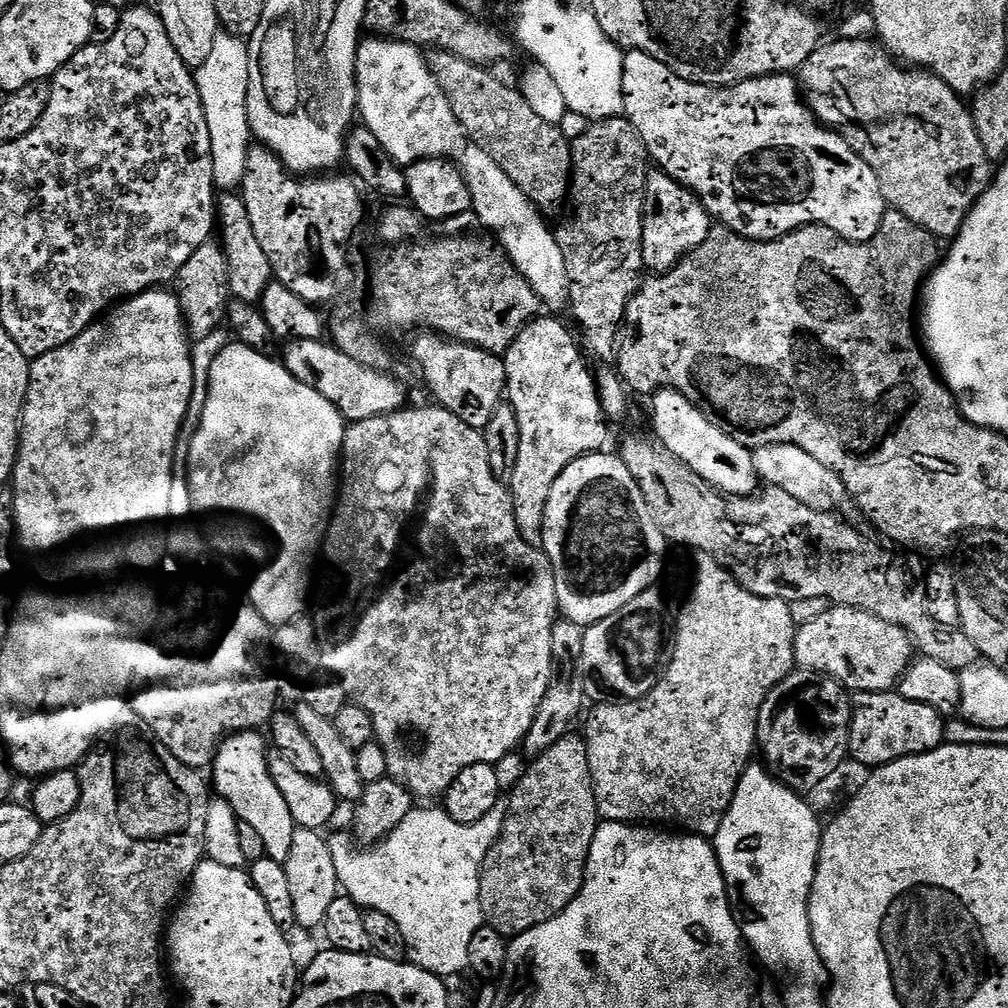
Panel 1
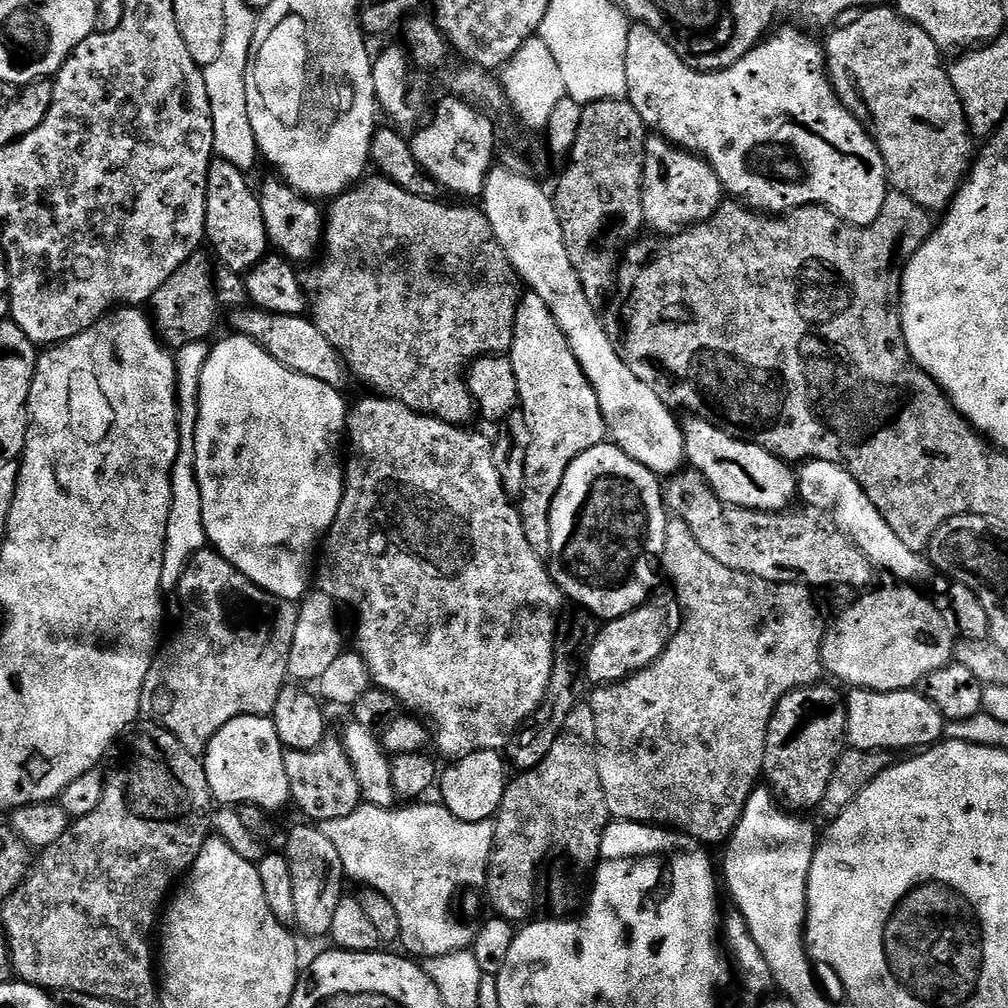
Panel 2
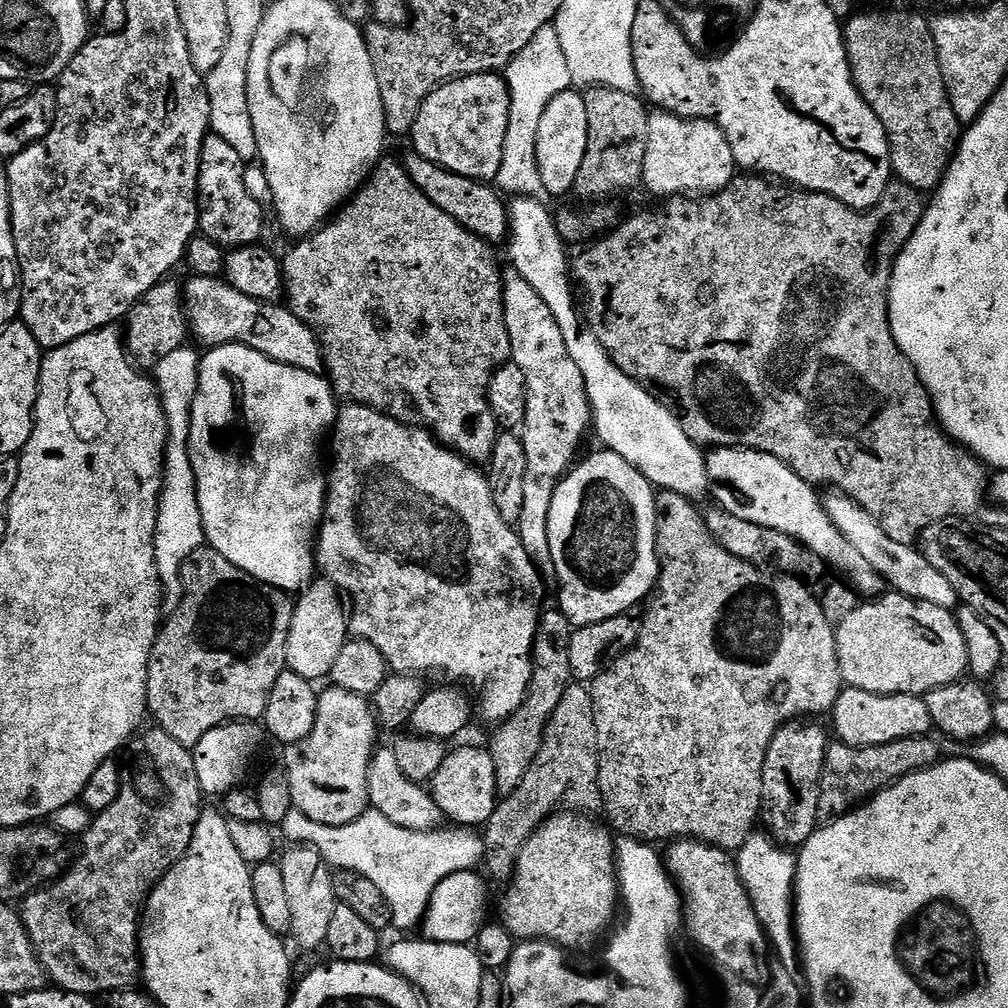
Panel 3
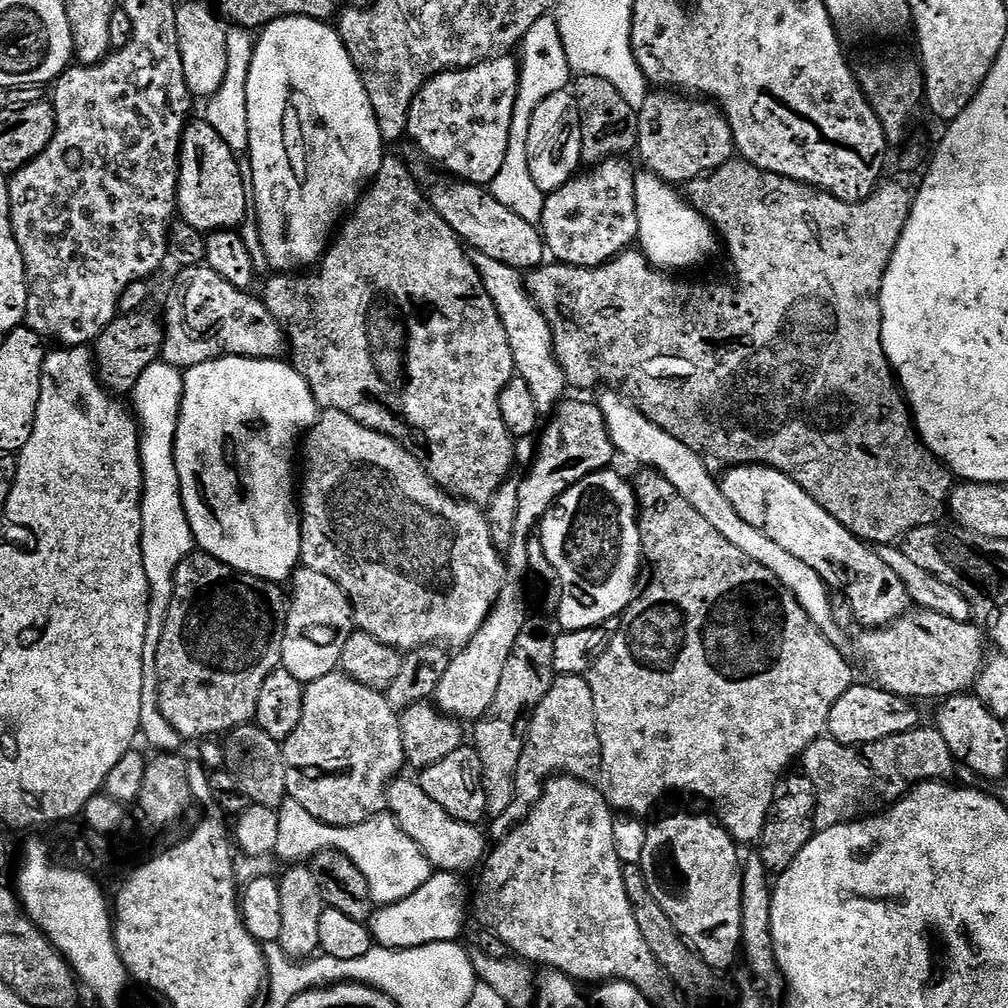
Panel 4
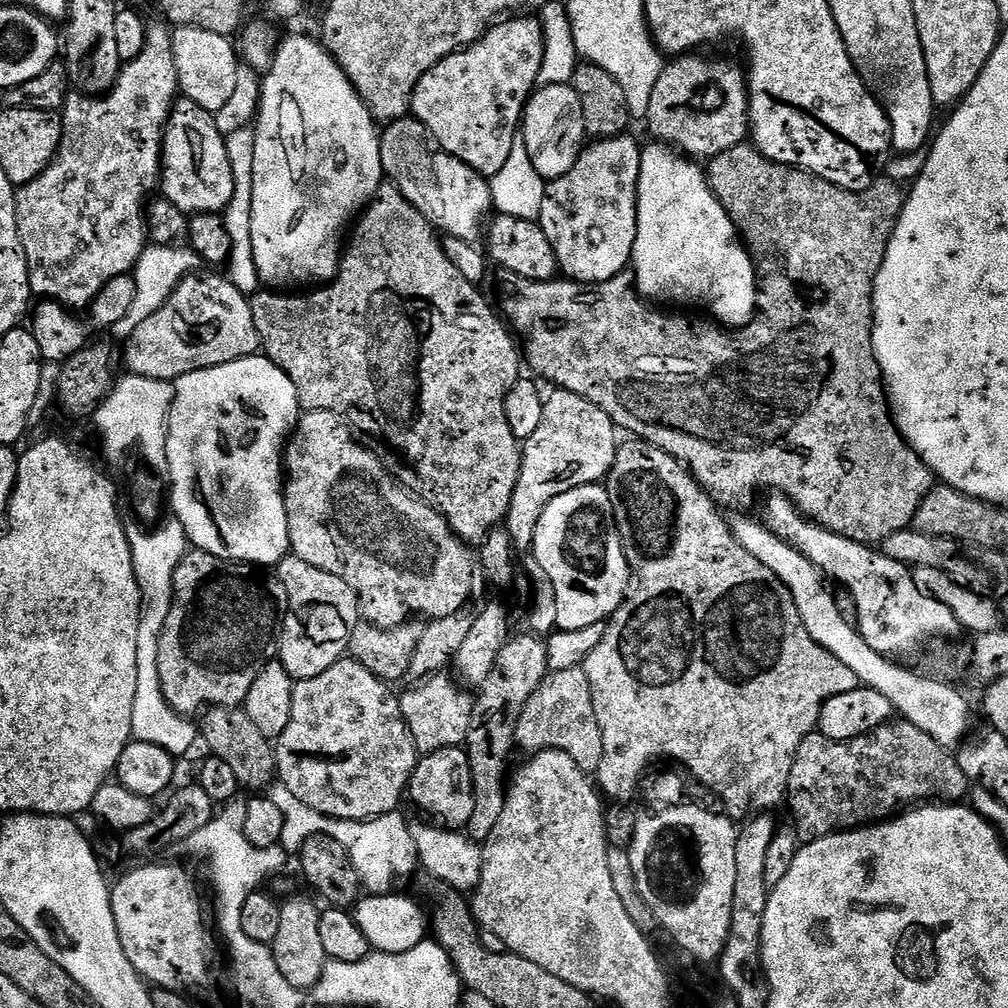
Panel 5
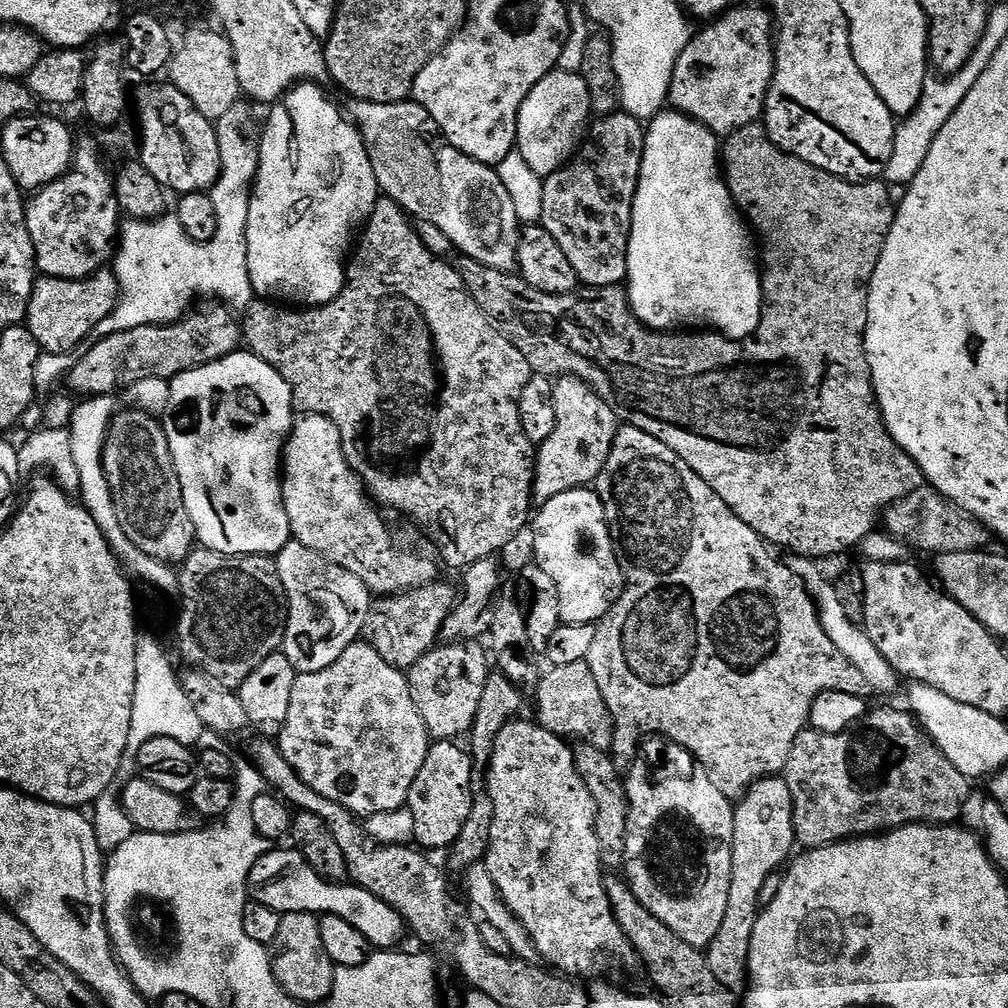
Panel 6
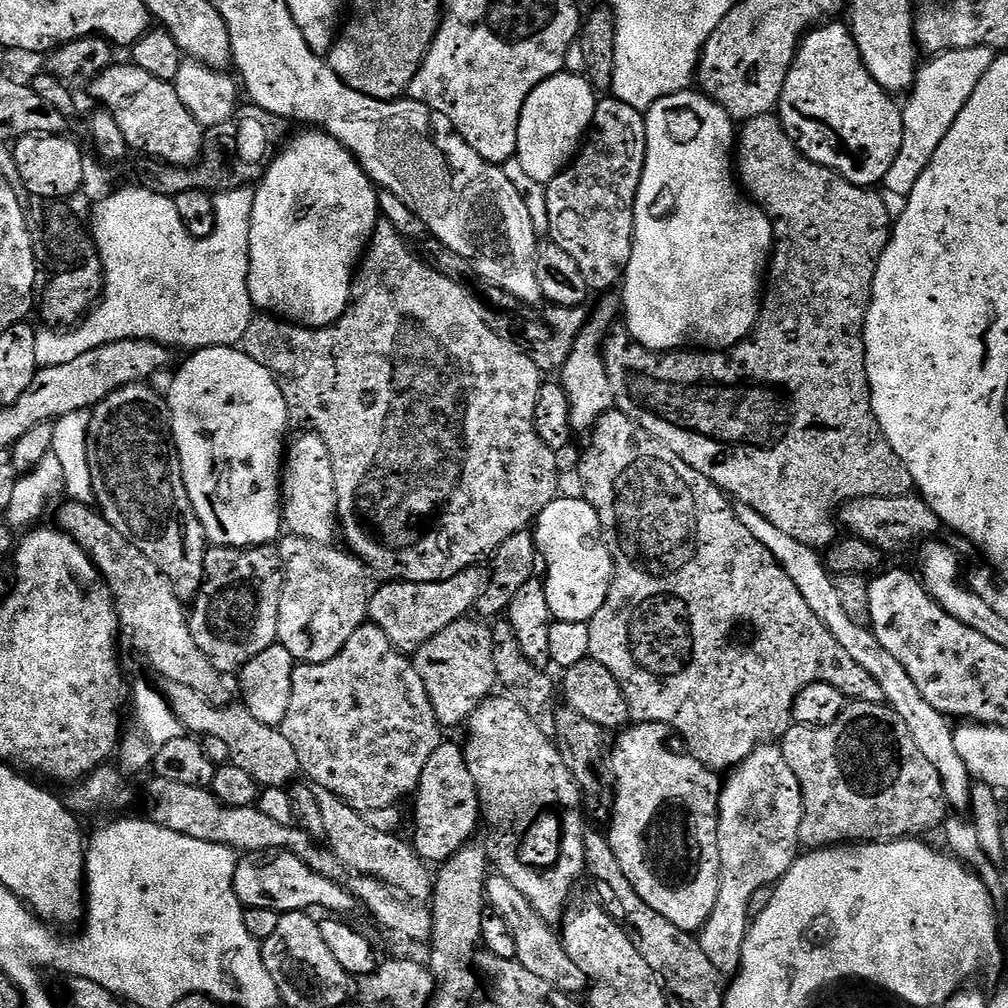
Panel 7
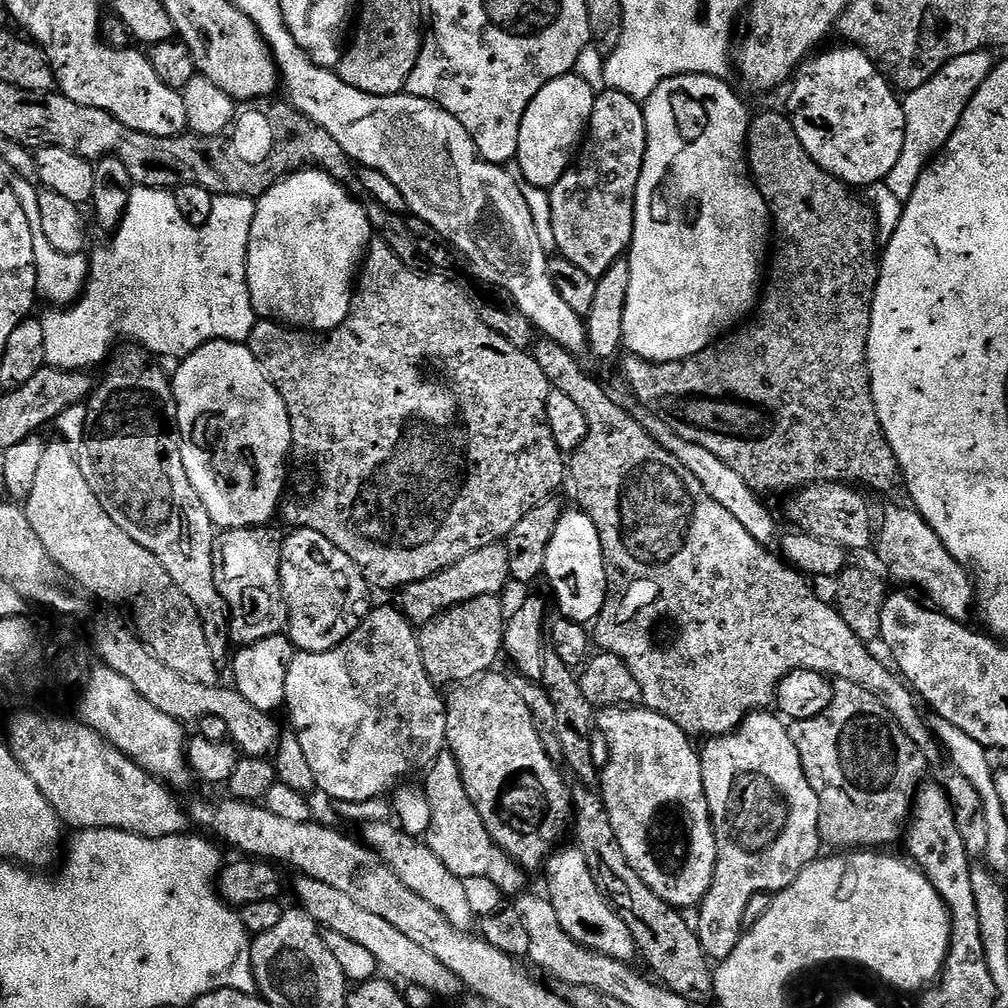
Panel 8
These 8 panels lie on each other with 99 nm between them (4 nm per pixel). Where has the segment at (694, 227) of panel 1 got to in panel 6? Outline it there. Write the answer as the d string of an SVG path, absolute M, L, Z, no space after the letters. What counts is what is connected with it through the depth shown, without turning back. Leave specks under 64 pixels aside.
M733 6L720 13L704 28L693 35L691 42L682 50L674 66L674 74L668 91L668 104L675 111L689 116L699 124L705 124L717 137L727 138L734 130L747 124L757 123L764 115L764 103L774 78L776 54L774 51L774 20L763 7L739 8Z

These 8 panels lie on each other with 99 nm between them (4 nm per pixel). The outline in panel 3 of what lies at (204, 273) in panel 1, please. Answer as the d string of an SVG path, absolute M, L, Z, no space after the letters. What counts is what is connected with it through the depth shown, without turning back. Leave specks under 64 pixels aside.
M165 278L154 285L140 301L128 311L126 325L126 347L128 355L141 369L154 370L162 358L174 354L174 350L185 347L189 339L188 313L184 311L184 294L175 279Z

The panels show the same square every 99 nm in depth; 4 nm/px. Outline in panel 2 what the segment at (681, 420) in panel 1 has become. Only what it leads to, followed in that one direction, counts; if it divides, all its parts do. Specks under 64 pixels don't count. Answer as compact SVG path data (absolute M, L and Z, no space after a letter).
M699 418L685 419L684 454L687 463L704 476L704 481L722 502L755 512L783 512L798 496L798 480L787 463L771 456L762 446L736 440Z

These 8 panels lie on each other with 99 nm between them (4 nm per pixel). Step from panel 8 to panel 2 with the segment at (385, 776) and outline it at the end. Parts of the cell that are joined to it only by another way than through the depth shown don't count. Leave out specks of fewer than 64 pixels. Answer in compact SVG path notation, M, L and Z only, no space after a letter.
M325 738L318 747L309 752L285 751L284 758L291 799L312 819L309 821L346 818L346 814L350 814L362 803L356 775L339 739Z

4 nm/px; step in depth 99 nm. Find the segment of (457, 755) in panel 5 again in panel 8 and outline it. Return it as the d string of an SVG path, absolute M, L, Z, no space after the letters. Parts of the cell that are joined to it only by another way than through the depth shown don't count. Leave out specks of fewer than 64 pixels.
M447 750L441 752L440 757L426 770L424 778L422 789L430 804L426 843L428 849L438 858L438 862L442 862L442 866L446 866L450 874L459 876L465 882L489 880L498 891L505 892L509 898L521 895L525 891L525 869L511 860L486 830L474 802L470 802L470 794L466 794L462 770L458 770L454 754Z

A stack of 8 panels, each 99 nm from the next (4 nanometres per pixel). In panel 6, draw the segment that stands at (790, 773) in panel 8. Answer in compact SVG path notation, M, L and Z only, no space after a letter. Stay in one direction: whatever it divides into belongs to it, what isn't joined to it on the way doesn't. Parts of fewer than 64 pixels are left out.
M769 778L753 784L748 795L734 808L730 898L718 936L706 950L710 970L714 978L718 978L722 986L726 986L726 990L737 994L745 991L748 983L750 938L754 934L758 915L758 890L762 882L770 878L770 874L780 872L789 863L793 855L792 848L796 847L792 795L787 784L780 778Z

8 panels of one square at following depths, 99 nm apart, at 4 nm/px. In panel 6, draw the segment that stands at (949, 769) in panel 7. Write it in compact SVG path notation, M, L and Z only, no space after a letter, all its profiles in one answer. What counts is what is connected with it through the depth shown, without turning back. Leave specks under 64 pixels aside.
M789 555L786 563L792 573L804 583L804 589L815 602L816 612L820 615L822 622L822 630L826 630L830 642L834 642L834 646L838 646L838 650L842 650L842 654L846 654L846 658L850 662L854 662L855 668L862 673L865 685L871 691L873 688L874 691L881 692L884 696L894 695L902 683L901 677L894 670L894 666L890 666L890 662L886 662L886 658L882 658L882 650L878 650L878 646L874 646L874 642L870 642L868 633L864 631L863 627L850 622L850 618L846 618L846 610L838 598L836 585L831 579L828 581L824 577L824 572L820 569L823 567L817 561L807 560L805 556Z

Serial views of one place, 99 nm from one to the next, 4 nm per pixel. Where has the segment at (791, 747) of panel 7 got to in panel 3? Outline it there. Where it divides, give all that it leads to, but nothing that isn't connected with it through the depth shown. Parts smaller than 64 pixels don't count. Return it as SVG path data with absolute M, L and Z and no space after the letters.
M915 736L909 740L890 742L882 746L855 748L839 742L828 745L824 773L820 779L820 810L825 817L852 811L869 801L876 793L895 784L903 776L909 776L923 768L930 767L941 759L942 753L928 736Z

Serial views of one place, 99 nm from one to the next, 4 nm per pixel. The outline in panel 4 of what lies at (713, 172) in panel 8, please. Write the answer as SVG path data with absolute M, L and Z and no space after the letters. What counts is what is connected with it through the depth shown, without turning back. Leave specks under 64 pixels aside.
M641 171L636 178L636 205L638 206L639 249L646 259L661 270L696 268L715 248L718 236L708 219L693 208L683 195L676 192L669 181L655 172Z

